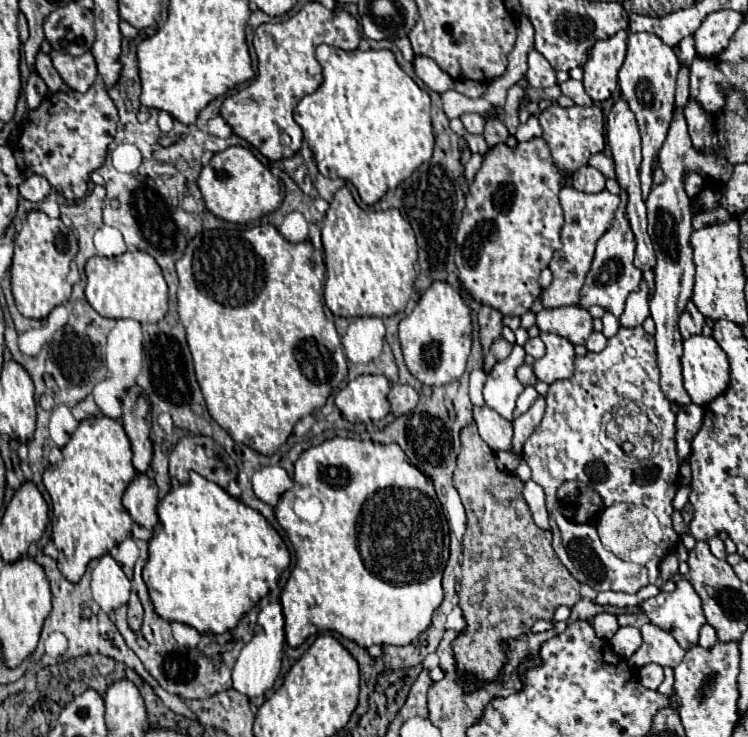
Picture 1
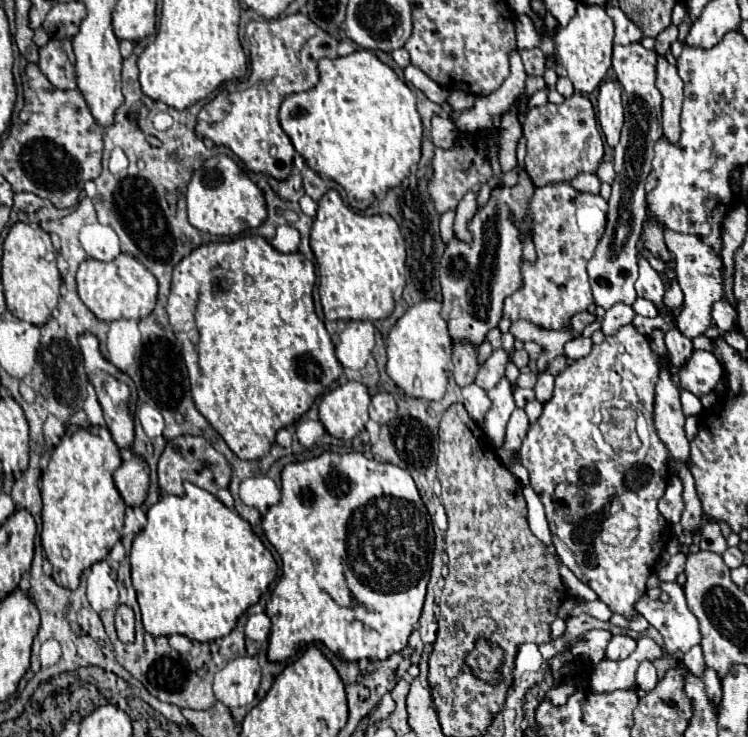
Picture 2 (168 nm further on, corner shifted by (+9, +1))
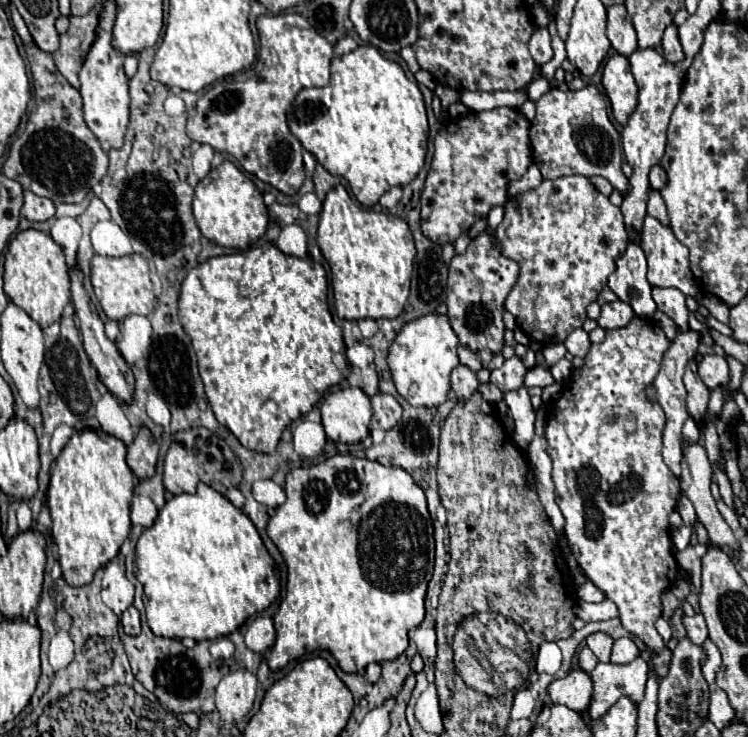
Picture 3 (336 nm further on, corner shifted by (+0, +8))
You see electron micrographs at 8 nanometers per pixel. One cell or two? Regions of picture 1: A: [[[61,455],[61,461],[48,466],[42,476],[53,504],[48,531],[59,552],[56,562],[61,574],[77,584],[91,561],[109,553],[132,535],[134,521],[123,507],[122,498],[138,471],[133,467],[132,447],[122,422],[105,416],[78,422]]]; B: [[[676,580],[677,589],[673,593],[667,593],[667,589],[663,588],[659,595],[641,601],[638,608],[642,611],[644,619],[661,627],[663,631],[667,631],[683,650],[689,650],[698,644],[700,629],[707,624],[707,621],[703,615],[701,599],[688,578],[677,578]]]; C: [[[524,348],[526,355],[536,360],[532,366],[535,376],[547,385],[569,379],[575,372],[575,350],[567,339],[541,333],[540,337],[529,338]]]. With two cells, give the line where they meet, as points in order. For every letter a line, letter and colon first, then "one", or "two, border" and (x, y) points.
A: one
B: one
C: two, border (540, 337), (545, 345), (545, 351), (539, 358), (535, 359)

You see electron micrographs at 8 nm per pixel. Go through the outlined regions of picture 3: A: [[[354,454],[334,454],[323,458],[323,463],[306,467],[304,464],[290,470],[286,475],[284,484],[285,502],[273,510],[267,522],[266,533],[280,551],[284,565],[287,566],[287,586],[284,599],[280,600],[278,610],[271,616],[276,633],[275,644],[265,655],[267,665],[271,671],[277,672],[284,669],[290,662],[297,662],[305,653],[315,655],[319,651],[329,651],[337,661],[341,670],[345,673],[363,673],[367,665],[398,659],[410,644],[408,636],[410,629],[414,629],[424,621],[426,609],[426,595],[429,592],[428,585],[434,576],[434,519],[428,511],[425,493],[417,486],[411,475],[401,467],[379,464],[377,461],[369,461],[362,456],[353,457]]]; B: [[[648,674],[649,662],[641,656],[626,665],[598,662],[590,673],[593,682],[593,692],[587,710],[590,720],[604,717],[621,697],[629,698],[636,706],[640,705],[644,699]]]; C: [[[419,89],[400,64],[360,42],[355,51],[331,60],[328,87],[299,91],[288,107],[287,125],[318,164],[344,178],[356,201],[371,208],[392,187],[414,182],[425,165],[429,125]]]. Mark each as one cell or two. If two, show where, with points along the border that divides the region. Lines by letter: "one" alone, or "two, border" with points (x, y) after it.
A: one
B: one
C: one

